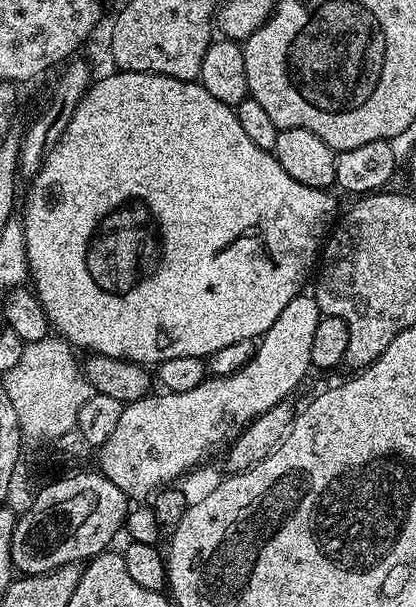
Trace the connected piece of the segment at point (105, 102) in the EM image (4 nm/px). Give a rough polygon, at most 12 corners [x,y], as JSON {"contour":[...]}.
{"contour":[[97,78],[23,200],[84,353],[259,340],[338,219],[200,82]]}

